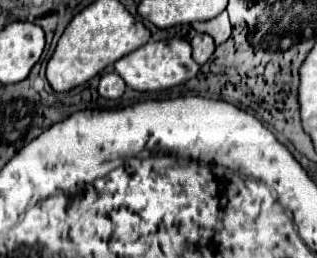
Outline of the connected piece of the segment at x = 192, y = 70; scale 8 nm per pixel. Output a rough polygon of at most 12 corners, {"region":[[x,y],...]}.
{"region":[[185,39],[149,41],[115,71],[135,91],[189,81],[199,65]]}

